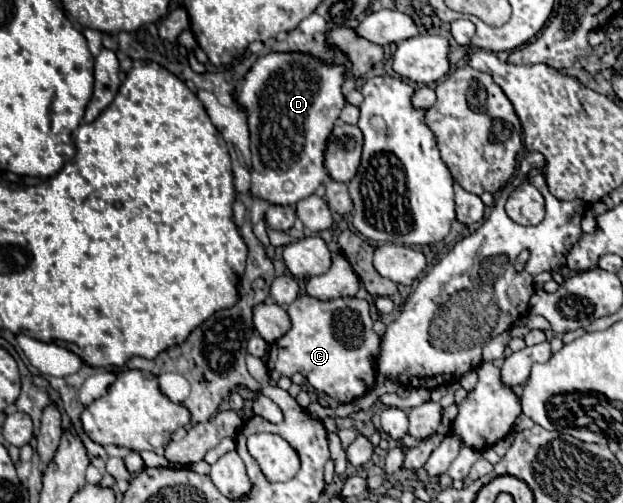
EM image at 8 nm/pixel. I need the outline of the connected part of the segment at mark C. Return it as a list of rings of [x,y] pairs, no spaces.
[[[302,294],[286,308],[286,312],[292,328],[270,346],[270,358],[266,364],[272,380],[300,372],[318,392],[324,392],[338,402],[350,402],[354,396],[362,396],[372,388],[380,338],[372,330],[366,300],[336,298],[320,302]]]

